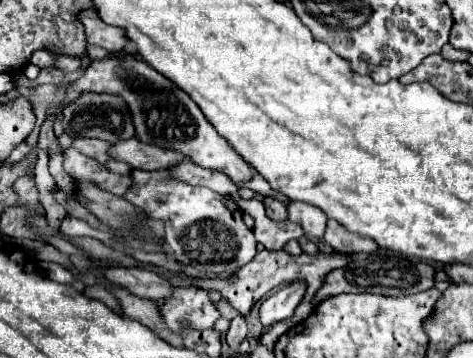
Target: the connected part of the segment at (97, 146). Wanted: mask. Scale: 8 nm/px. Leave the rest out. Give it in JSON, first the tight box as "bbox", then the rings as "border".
{"bbox":[72,139,110,163],"border":[[[74,139],[74,141],[72,141],[72,147],[78,149],[82,155],[96,159],[98,163],[110,161],[110,155],[108,155],[110,143],[108,143],[108,141],[98,141],[98,139]]]}

